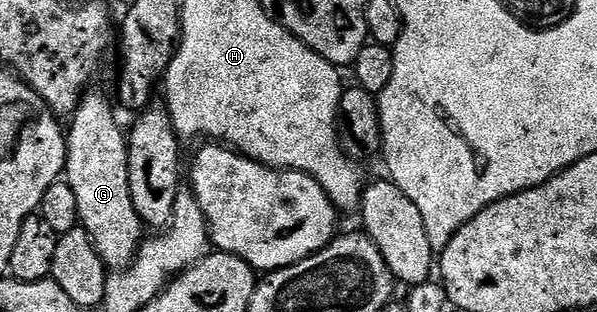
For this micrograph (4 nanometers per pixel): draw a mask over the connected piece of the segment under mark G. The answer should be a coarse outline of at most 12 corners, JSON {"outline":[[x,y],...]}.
{"outline":[[92,90],[70,116],[65,182],[103,264],[131,266],[145,228],[127,135]]}

